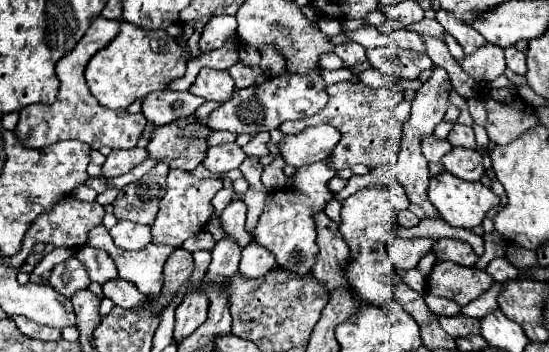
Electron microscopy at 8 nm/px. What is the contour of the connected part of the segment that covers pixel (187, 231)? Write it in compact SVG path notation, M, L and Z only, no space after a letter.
M170 169L168 171L168 187L166 195L160 201L160 211L152 223L152 241L162 243L162 245L172 245L180 247L186 239L198 235L200 231L206 229L214 207L212 207L212 197L222 189L222 181L212 177L212 179L196 179L188 171L182 169Z

